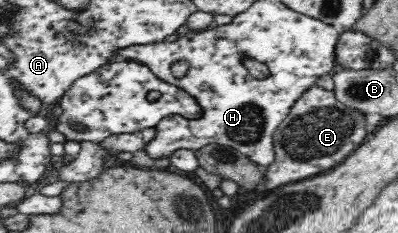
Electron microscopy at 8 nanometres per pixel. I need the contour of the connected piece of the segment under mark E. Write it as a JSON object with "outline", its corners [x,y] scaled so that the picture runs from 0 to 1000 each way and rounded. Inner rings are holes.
{"outline":[[[791,369],[766,391],[691,562],[693,665],[686,700],[666,717],[676,768],[671,803],[691,811],[837,730],[920,605],[927,571],[917,498],[907,472],[872,459],[847,429],[839,386]]]}

